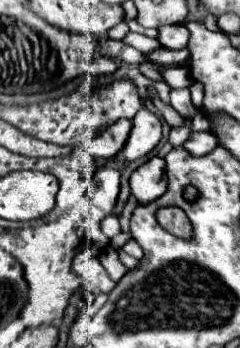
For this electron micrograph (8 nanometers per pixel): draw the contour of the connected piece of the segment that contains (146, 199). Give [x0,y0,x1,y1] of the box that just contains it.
[129,156,167,204]

